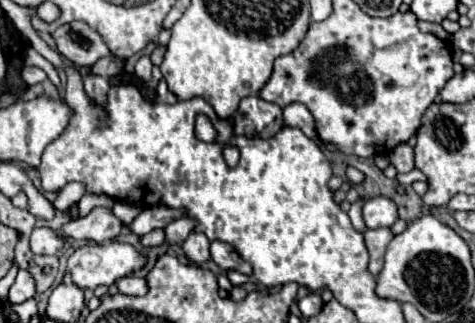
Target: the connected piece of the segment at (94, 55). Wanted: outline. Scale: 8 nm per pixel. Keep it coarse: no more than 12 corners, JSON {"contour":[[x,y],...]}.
{"contour":[[87,22],[53,32],[59,52],[77,68],[113,56]]}

